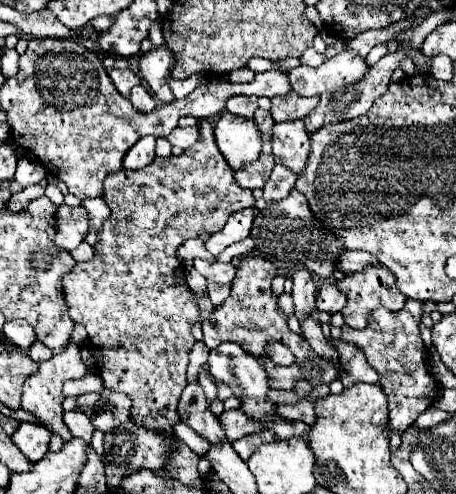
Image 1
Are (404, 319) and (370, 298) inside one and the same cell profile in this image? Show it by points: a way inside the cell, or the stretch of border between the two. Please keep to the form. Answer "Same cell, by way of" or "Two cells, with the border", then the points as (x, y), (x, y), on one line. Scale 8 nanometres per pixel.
Two cells, with the border (345, 324), (356, 329), (364, 329), (367, 325), (369, 314), (374, 309), (385, 307), (392, 311), (400, 311), (400, 309), (404, 308), (407, 299)

